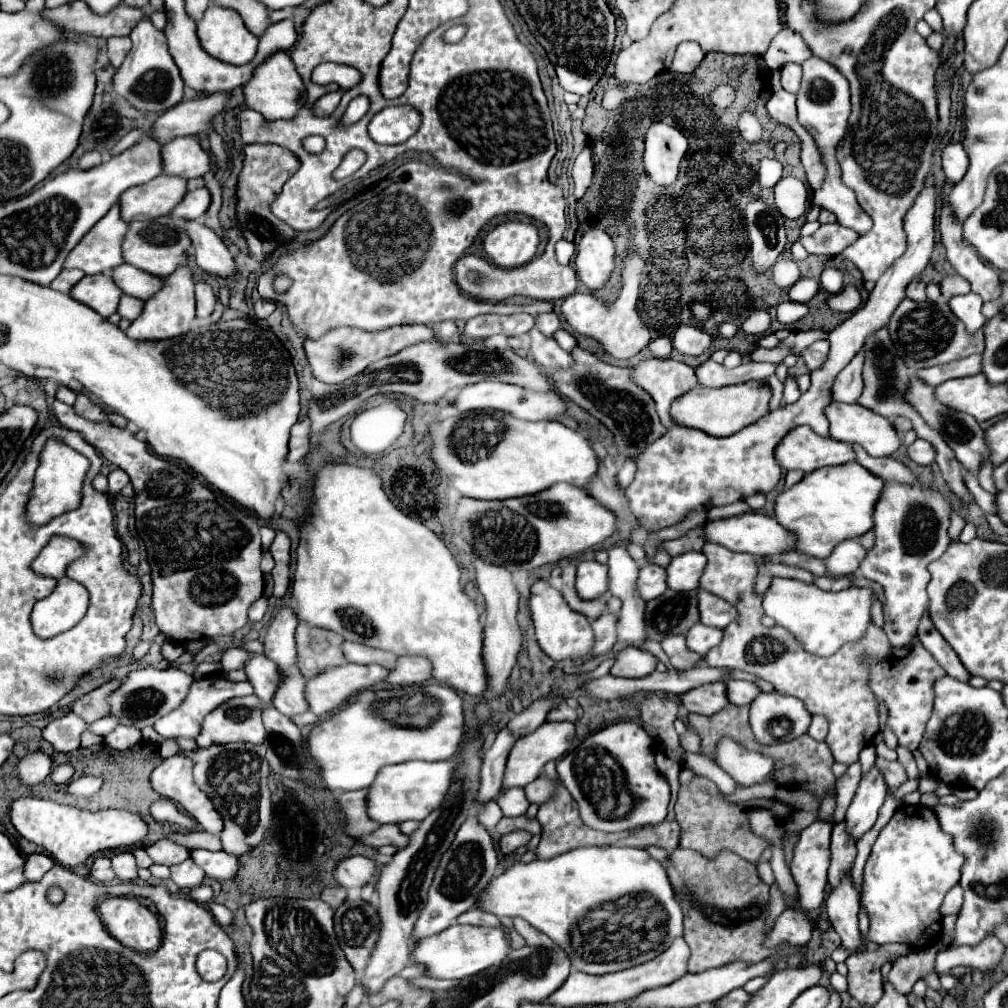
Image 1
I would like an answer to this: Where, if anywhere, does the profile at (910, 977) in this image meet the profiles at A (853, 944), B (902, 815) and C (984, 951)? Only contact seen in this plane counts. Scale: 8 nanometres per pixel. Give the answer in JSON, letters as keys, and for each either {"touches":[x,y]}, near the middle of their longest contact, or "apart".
{"A":"apart","B":{"touches":[923,947]},"C":{"touches":[935,962]}}

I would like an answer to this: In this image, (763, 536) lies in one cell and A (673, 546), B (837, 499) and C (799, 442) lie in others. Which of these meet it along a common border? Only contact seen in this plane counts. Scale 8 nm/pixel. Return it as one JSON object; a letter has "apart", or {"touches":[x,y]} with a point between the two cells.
{"A":{"touches":[704,533]},"B":{"touches":[788,530]},"C":"apart"}

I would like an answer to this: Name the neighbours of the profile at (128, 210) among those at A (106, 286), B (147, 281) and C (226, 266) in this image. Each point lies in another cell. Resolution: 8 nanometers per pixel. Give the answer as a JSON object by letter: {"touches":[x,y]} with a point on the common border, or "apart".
{"A":"apart","B":"apart","C":"apart"}

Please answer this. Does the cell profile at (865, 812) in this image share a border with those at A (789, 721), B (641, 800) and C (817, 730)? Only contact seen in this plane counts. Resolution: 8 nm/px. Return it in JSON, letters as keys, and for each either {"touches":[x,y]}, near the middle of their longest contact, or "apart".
{"A":"apart","B":"apart","C":"apart"}

